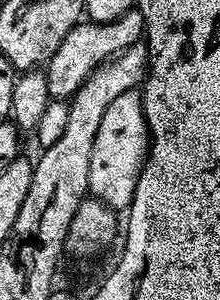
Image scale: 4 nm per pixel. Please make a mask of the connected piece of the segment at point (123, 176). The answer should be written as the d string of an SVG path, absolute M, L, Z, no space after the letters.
M128 90L112 102L107 112L103 112L103 121L95 136L95 148L91 148L89 194L115 211L124 211L133 203L135 186L148 152L149 125L145 123L141 96L137 90Z

